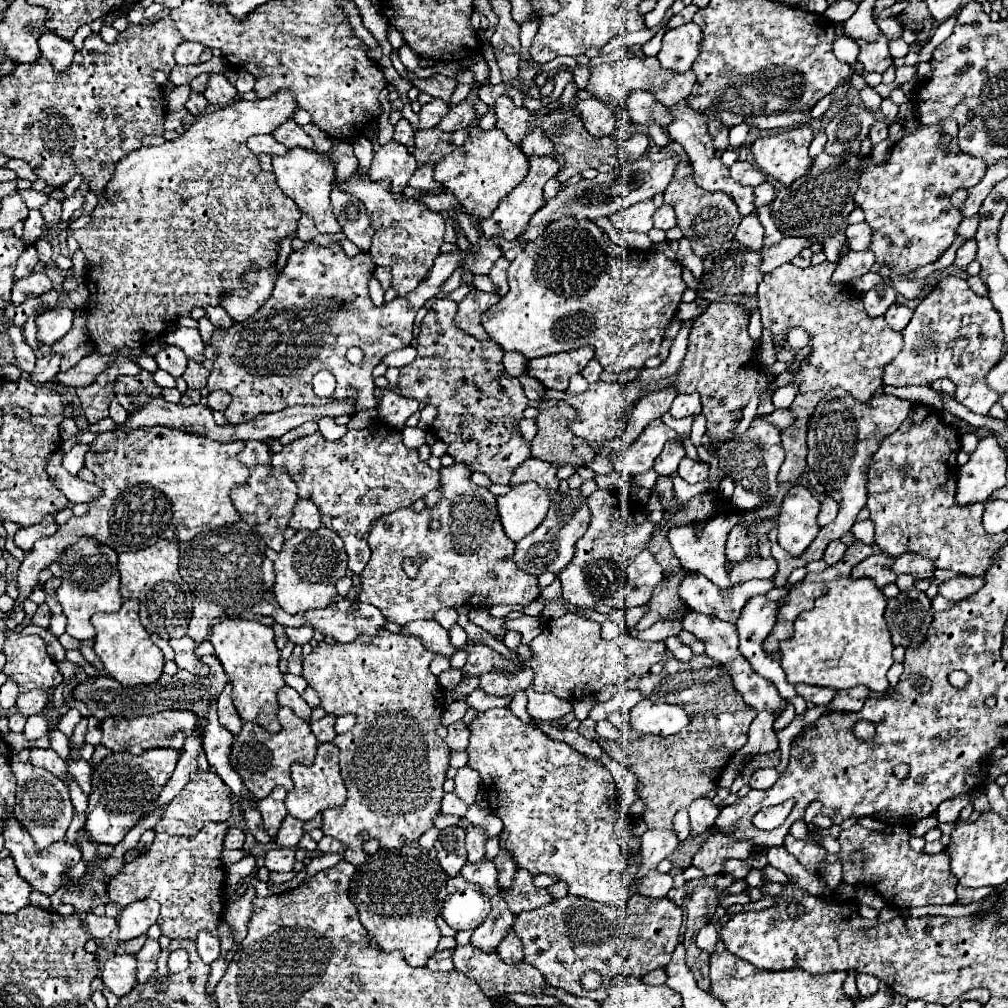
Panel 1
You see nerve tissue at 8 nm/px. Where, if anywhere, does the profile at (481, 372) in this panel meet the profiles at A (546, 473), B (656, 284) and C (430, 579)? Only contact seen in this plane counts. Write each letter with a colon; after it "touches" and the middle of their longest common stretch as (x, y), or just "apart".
A: touches (516, 467)
B: touches (498, 343)
C: touches (464, 464)

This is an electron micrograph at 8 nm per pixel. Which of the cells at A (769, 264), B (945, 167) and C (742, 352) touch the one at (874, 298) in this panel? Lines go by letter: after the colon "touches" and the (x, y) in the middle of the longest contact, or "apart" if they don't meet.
A: apart
B: touches (893, 286)
C: apart

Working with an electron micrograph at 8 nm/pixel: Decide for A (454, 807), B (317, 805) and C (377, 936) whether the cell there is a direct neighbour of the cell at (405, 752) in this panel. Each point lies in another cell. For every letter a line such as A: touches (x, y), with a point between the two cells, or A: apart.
A: touches (440, 802)
B: touches (341, 777)
C: touches (398, 848)

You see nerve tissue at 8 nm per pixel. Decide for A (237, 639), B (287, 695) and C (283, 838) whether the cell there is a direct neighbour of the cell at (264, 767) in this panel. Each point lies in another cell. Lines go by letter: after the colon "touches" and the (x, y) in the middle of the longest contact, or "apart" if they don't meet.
A: touches (264, 727)
B: touches (295, 713)
C: apart

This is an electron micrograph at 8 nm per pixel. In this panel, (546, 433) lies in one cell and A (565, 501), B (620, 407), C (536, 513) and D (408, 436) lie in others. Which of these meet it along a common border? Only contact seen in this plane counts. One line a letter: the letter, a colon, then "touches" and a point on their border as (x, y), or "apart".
A: apart
B: touches (573, 420)
C: apart
D: apart

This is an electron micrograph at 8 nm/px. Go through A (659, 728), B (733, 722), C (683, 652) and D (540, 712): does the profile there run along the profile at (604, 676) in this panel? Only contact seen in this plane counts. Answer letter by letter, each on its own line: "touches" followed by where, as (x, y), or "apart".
A: apart
B: touches (638, 674)
C: touches (666, 647)
D: touches (552, 694)

